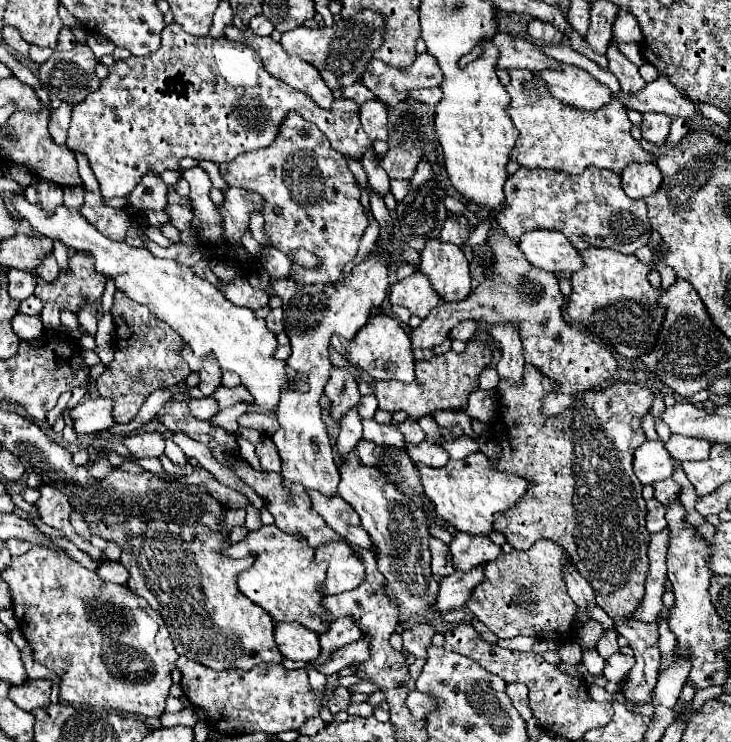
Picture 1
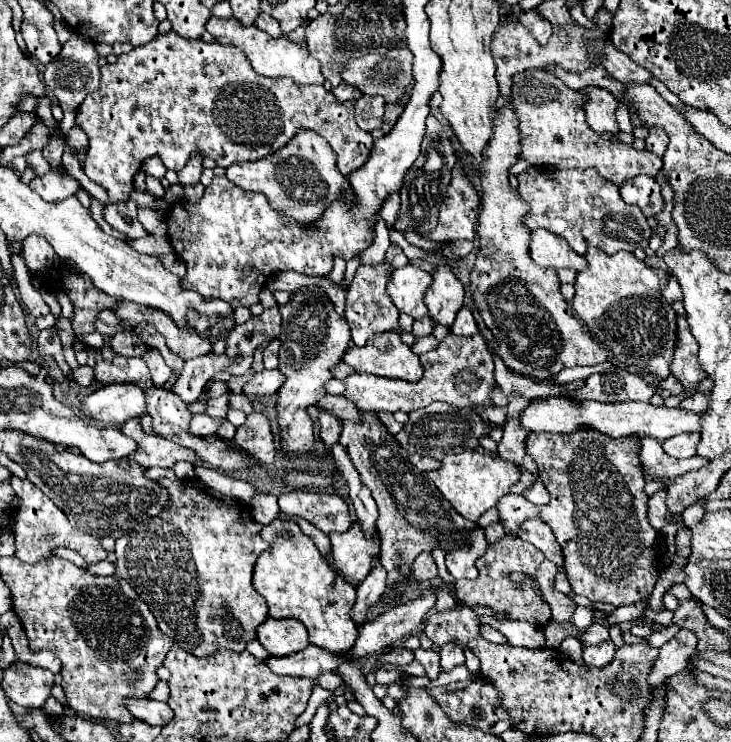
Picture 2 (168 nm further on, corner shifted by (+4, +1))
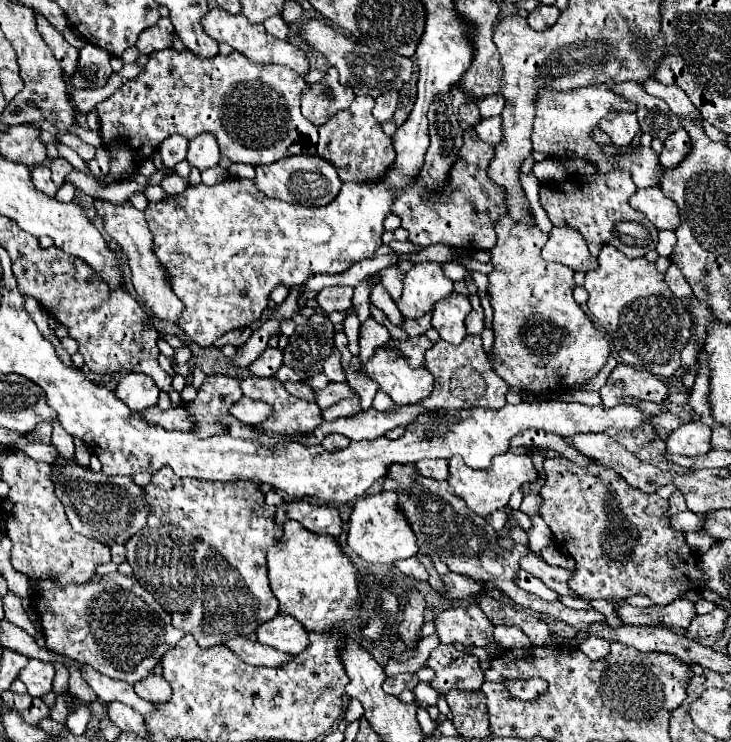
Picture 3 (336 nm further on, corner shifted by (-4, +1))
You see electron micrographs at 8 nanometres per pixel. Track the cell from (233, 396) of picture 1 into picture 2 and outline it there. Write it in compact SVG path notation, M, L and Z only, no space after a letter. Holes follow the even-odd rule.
M264 369L264 371L256 373L256 375L242 387L242 391L244 391L244 395L250 397L250 399L268 397L268 395L274 395L274 393L280 389L282 383L284 383L284 379L282 379L282 375L280 375L278 369L274 369L274 371L266 371L266 369Z

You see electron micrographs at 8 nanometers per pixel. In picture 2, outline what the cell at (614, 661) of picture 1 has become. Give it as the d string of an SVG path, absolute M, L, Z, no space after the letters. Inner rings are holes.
M602 643L602 645L590 645L584 649L584 661L590 667L606 667L614 661L616 647L614 643Z

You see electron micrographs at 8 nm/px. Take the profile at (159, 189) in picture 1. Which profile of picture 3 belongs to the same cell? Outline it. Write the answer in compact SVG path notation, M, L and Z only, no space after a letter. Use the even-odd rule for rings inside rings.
M170 135L170 139L166 139L166 143L162 143L160 147L162 163L172 169L176 163L186 159L186 151L188 151L188 141L182 139L182 135Z

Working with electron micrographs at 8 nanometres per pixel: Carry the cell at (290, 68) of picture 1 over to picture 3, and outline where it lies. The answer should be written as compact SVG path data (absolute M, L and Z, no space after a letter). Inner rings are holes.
M220 7L210 9L204 17L202 17L202 27L206 31L206 35L210 35L212 39L216 39L218 43L228 43L230 47L234 47L236 51L240 51L244 57L248 57L250 61L258 63L258 65L268 65L268 63L280 63L286 65L290 69L294 69L296 73L304 75L308 71L308 59L306 55L290 45L288 41L280 41L274 35L270 35L262 23L250 23L244 15L232 15Z

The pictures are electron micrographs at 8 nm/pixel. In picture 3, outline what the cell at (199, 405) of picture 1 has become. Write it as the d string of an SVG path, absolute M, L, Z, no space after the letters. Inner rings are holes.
M242 397L238 403L234 403L234 407L230 409L230 413L244 425L258 425L262 421L268 419L270 415L270 405L262 403L262 401L254 401L250 397Z

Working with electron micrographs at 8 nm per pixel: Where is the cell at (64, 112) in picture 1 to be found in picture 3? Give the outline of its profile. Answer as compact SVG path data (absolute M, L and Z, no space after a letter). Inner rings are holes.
M58 157L58 159L52 159L50 161L50 171L52 171L52 181L58 187L62 187L66 183L66 175L72 171L72 165L66 159Z

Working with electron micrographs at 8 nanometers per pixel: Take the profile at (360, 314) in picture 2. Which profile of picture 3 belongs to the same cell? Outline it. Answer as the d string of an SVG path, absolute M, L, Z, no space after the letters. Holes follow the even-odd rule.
M368 319L366 323L360 325L360 367L358 367L358 373L366 377L366 371L362 371L362 363L366 359L370 359L370 355L374 355L374 351L378 347L382 347L386 341L390 339L390 333L386 327L378 325L376 321Z

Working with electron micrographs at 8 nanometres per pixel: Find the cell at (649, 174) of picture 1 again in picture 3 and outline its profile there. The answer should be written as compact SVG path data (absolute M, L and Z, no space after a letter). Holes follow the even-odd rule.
M660 187L638 189L630 197L630 205L636 211L642 211L658 229L676 231L676 227L680 225L680 217L678 217L676 203L670 197L666 197L660 191Z

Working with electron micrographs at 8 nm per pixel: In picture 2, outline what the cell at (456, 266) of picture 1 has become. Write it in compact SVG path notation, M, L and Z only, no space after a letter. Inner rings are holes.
M448 263L436 265L432 285L424 295L424 303L430 311L430 317L440 325L450 327L454 323L456 313L464 303L464 287Z

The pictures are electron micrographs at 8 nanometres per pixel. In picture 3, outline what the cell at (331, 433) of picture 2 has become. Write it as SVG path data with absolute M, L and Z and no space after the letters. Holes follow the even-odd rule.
M336 433L328 435L328 437L322 441L322 447L324 447L326 451L330 451L330 453L340 451L340 449L344 449L344 447L348 447L348 445L350 445L350 439L346 439L346 437L342 437L342 435L336 435Z

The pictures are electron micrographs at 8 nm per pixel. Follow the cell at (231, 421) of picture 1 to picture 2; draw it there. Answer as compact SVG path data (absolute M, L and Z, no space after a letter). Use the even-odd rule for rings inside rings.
M194 415L192 423L190 423L190 431L194 435L214 435L218 431L218 427L224 423L224 419L212 419L208 415Z

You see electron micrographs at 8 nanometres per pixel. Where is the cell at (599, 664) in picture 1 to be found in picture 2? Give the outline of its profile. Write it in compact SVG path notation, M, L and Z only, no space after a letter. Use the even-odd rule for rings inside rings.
M578 605L578 607L576 607L576 613L574 613L574 617L572 617L572 625L574 625L576 629L580 629L580 631L586 631L586 629L592 625L592 615L594 615L594 613L592 613L590 609Z

